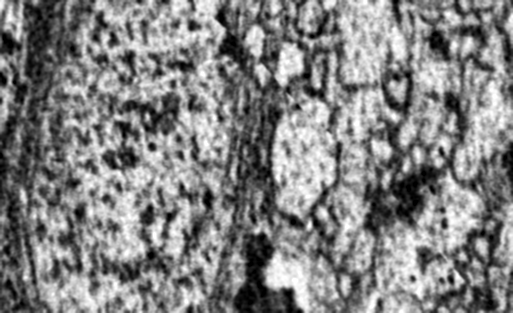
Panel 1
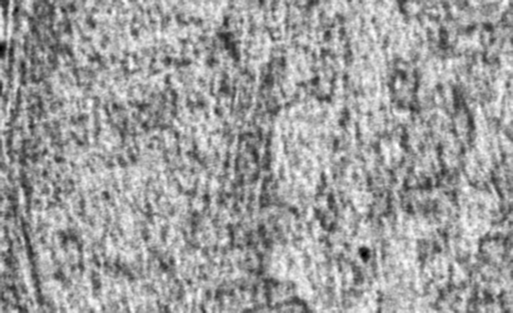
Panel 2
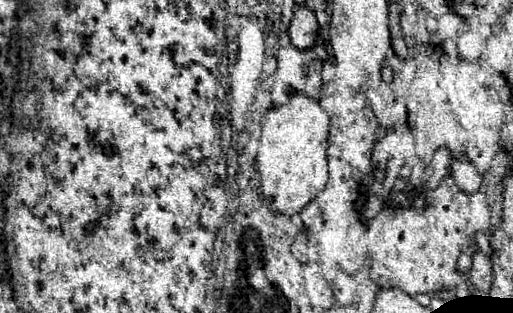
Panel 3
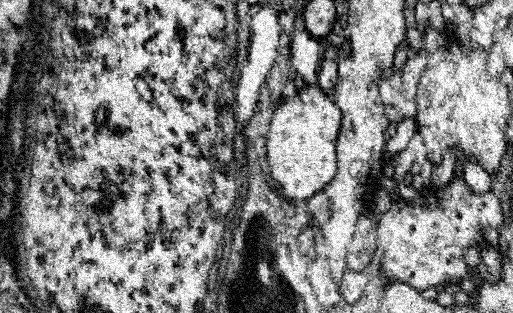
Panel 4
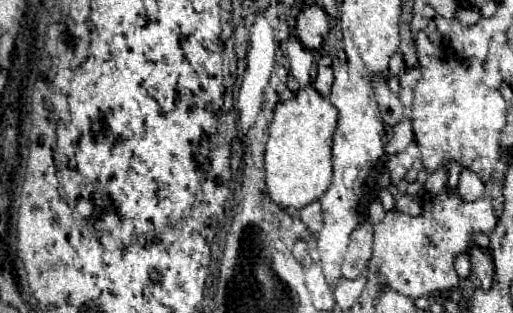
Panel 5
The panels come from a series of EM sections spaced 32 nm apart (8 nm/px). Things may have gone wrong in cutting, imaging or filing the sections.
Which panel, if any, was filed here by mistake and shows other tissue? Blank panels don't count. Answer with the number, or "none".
none

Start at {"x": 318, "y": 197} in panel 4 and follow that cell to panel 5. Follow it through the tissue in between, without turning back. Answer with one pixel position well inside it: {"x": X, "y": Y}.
{"x": 312, "y": 216}

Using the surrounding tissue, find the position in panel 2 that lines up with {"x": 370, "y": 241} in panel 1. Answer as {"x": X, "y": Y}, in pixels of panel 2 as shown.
{"x": 371, "y": 231}

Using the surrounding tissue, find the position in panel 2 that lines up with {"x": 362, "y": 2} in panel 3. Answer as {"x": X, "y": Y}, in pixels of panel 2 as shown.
{"x": 374, "y": 0}

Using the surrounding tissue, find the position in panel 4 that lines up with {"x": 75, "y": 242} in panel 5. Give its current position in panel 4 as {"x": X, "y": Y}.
{"x": 80, "y": 230}

